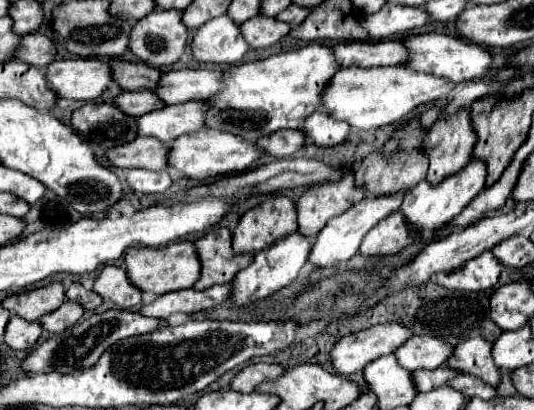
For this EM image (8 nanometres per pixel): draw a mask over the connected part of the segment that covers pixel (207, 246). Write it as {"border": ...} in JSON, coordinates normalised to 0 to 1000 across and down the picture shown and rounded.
{"border":[[[403,554],[369,583],[365,612],[376,641],[376,676],[361,695],[369,710],[406,690],[433,690],[433,680],[474,637],[470,617],[448,622],[433,607],[433,563],[421,554]]]}

